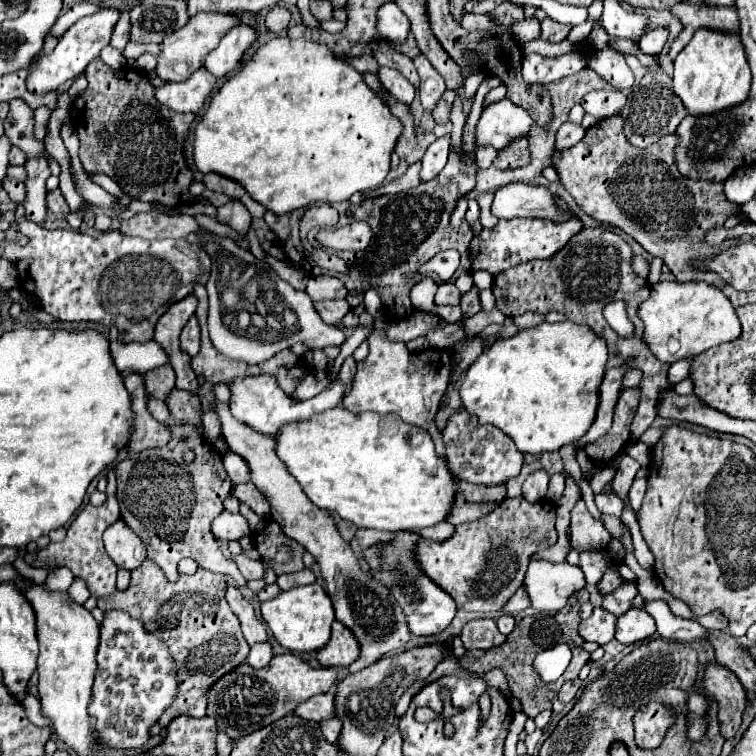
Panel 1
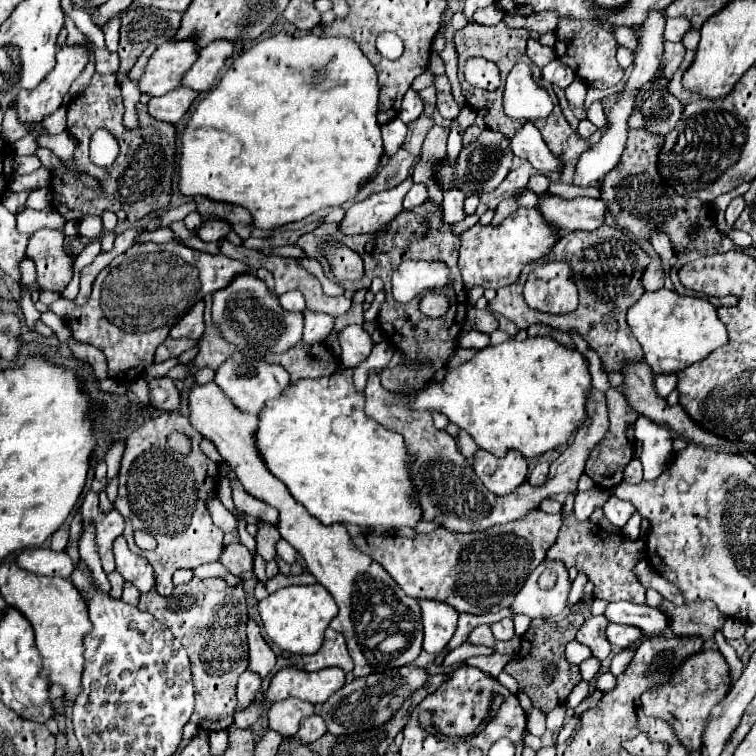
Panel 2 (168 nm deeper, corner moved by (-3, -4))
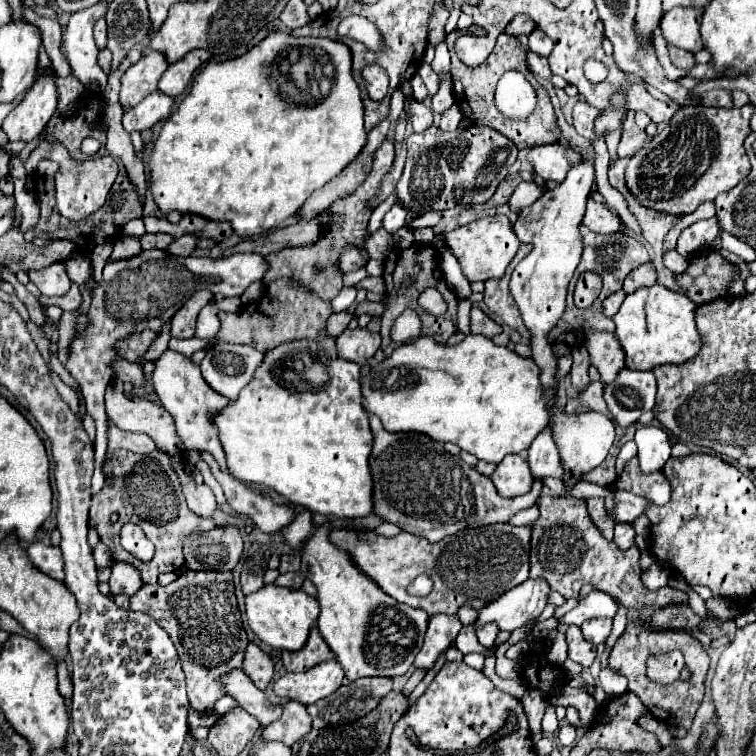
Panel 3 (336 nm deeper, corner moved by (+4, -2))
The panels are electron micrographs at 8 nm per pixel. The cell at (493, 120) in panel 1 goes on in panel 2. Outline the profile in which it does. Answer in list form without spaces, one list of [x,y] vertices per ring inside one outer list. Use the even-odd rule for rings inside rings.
[[[525,124],[509,142],[515,156],[531,162],[533,168],[539,170],[541,174],[547,172],[561,174],[563,162],[547,148],[547,144],[541,138],[541,132],[533,124]]]

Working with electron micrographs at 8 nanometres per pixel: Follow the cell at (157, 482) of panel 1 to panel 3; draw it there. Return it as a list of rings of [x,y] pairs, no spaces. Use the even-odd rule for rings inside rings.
[[[116,450],[112,460],[104,466],[106,474],[114,474],[114,488],[102,488],[90,506],[90,526],[98,528],[100,540],[108,544],[112,558],[130,562],[142,574],[144,584],[156,584],[158,574],[162,572],[178,572],[184,566],[184,538],[188,534],[200,534],[212,530],[216,524],[212,518],[200,518],[192,514],[184,502],[184,492],[180,490],[180,478],[174,470],[170,454],[162,450],[154,450],[152,454],[134,454],[128,450]],[[116,512],[120,518],[116,524],[108,522],[108,516]],[[126,522],[138,524],[148,540],[156,546],[154,558],[150,562],[138,560],[134,554],[124,552],[120,544],[120,528]]]

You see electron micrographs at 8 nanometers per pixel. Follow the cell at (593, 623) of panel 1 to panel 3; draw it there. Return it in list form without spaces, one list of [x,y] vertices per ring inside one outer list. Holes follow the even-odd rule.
[[[568,626],[566,630],[566,642],[568,642],[568,658],[582,666],[590,666],[596,658],[596,646],[592,646],[582,630],[578,626]]]

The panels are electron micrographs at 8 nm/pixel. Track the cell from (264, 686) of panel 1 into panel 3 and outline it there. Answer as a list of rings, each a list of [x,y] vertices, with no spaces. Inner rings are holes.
[[[336,660],[322,662],[308,672],[288,672],[274,682],[274,692],[286,700],[298,700],[302,704],[314,704],[316,700],[332,694],[342,686],[344,670]]]

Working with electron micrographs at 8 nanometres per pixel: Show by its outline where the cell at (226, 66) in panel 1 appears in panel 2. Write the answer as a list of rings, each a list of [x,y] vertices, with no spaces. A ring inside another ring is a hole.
[[[215,40],[209,46],[201,48],[199,58],[191,66],[191,70],[187,70],[187,74],[183,76],[181,86],[201,94],[207,92],[231,54],[233,54],[233,44],[227,44],[225,40]]]

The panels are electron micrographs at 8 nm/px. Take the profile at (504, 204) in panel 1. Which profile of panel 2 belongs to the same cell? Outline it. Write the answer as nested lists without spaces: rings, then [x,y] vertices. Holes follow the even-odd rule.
[[[545,194],[537,208],[545,220],[559,224],[563,230],[597,230],[605,222],[607,206],[595,198],[563,200],[559,196]]]

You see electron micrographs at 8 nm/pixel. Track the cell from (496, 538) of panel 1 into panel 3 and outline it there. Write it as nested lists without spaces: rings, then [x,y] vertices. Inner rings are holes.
[[[490,524],[480,528],[462,530],[456,536],[444,538],[436,544],[430,544],[426,538],[420,538],[410,532],[402,532],[394,538],[376,534],[374,530],[340,530],[330,532],[330,540],[352,554],[356,566],[364,570],[378,586],[392,594],[398,602],[404,602],[412,608],[422,608],[428,614],[456,614],[458,608],[470,606],[482,610],[488,602],[500,598],[510,588],[528,580],[530,568],[530,526],[512,526],[512,524]],[[418,574],[432,578],[434,588],[428,596],[410,596],[408,586]]]

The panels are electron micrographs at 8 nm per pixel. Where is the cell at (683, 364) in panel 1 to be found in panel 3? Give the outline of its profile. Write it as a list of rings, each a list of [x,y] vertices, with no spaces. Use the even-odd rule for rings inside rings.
[[[624,368],[612,384],[604,388],[606,404],[620,426],[628,426],[640,414],[654,408],[656,376],[652,372],[636,372]]]

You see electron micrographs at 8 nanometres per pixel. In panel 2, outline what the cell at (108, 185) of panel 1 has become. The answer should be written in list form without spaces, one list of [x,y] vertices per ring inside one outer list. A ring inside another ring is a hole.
[[[67,132],[57,134],[57,136],[47,136],[47,134],[37,134],[35,136],[37,146],[49,148],[55,156],[63,158],[63,160],[71,160],[73,150],[75,150],[75,140],[71,140],[71,136],[67,136]]]

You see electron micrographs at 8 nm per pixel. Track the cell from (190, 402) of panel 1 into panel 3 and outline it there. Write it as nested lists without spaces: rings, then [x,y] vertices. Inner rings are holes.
[[[122,360],[122,362],[114,362],[114,370],[122,382],[132,384],[134,388],[144,388],[144,372],[142,372],[140,364],[132,364],[128,360]]]

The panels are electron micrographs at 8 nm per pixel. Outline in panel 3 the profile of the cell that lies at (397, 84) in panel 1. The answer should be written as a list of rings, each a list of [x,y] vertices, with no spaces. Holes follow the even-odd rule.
[[[408,98],[404,104],[404,112],[408,114],[414,132],[422,132],[432,124],[432,110],[426,108],[422,102],[418,102],[416,98]]]

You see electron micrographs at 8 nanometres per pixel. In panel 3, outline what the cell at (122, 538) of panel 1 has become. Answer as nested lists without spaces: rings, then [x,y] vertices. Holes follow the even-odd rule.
[[[114,562],[112,564],[112,576],[108,580],[110,592],[116,594],[136,594],[144,582],[140,582],[140,570],[134,570],[134,566],[128,566],[128,562]]]

